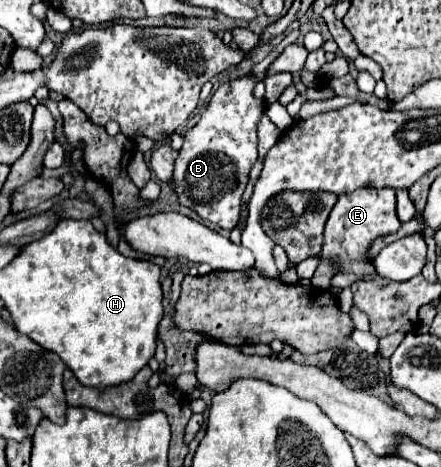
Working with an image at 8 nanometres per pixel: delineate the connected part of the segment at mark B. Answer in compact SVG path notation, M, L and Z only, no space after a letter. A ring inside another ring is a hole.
M247 73L219 85L199 123L185 133L185 143L175 161L173 177L177 181L175 193L179 203L193 209L205 221L229 231L239 221L241 195L249 183L249 171L257 161L257 123L265 113L265 101L253 95L257 81L253 73Z

